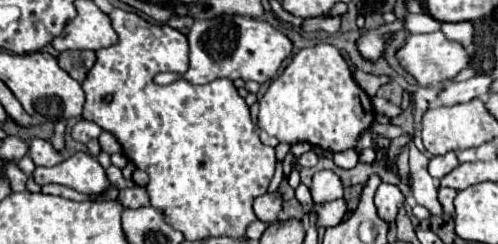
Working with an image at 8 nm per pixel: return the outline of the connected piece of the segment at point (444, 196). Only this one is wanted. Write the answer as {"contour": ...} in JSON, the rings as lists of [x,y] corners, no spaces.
{"contour":[[[441,187],[439,189],[439,203],[441,203],[445,215],[453,215],[455,213],[455,207],[453,207],[455,195],[457,195],[455,189],[447,189],[447,187]]]}

